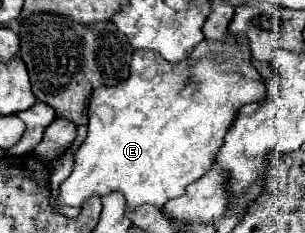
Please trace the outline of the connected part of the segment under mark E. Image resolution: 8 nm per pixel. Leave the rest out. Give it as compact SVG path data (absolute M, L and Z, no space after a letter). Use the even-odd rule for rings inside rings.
M230 36L228 42L208 42L208 40L204 40L204 42L200 42L200 44L194 48L192 56L188 56L186 60L180 60L180 62L176 62L176 64L162 60L162 56L158 56L156 52L150 52L150 50L136 50L134 56L132 56L132 64L130 64L130 76L128 76L122 84L118 84L118 86L114 86L114 88L98 88L98 90L94 92L94 96L92 96L92 100L90 100L90 106L88 106L88 118L90 118L90 122L88 122L88 138L84 140L84 144L82 144L82 146L78 148L78 152L76 152L76 166L74 166L70 178L60 184L56 204L60 204L60 206L66 206L66 204L68 204L68 206L78 206L78 208L80 208L80 206L82 206L88 198L92 198L92 196L100 196L100 198L102 198L102 196L108 196L110 192L118 190L118 192L122 192L124 198L126 198L126 210L128 210L128 212L134 212L134 210L140 208L142 204L152 204L152 206L156 206L156 208L162 208L172 196L182 196L182 194L186 192L186 186L188 186L188 184L192 184L194 180L202 178L202 176L212 168L214 158L216 158L216 154L218 154L218 150L220 150L220 146L222 146L222 142L224 142L224 134L226 134L228 128L232 126L238 108L244 106L244 104L262 100L264 96L266 96L266 84L264 84L262 76L256 72L256 68L252 66L252 62L250 62L250 50L248 50L248 46L244 46L244 44L240 46L240 44L234 40L234 36Z

